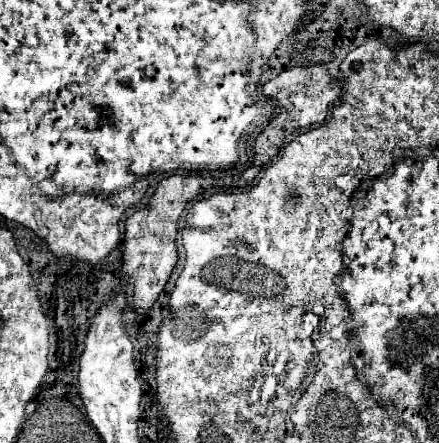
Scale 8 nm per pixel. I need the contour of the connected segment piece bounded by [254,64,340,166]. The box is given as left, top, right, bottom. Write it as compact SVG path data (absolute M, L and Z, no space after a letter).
M310 64L310 66L296 66L296 68L282 70L276 78L264 84L264 94L280 106L280 112L256 138L256 144L254 144L256 154L254 165L256 166L262 166L270 160L272 152L275 158L280 153L280 148L286 144L286 140L292 138L298 128L322 124L328 116L330 106L334 104L334 100L338 100L340 84L328 74L324 66Z

